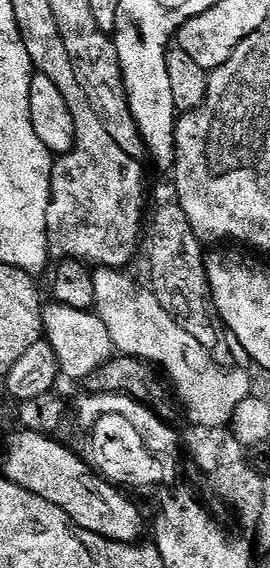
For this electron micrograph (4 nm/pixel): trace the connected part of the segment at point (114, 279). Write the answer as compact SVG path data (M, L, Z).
M105 267L97 268L92 273L96 288L94 312L97 317L102 319L102 323L106 323L106 331L110 331L113 350L126 357L137 357L143 361L150 361L159 367L164 376L168 378L176 394L176 399L180 402L183 416L189 417L188 421L192 425L216 428L231 426L234 411L238 411L238 403L242 403L242 399L253 396L253 378L249 375L247 377L243 368L226 369L219 365L204 350L202 343L198 343L198 339L194 339L194 335L190 335L186 331L182 331L182 327L178 327L178 323L172 318L170 311L166 311L166 307L162 307L162 303L158 303L151 288L139 289L126 274L128 273L119 268Z

